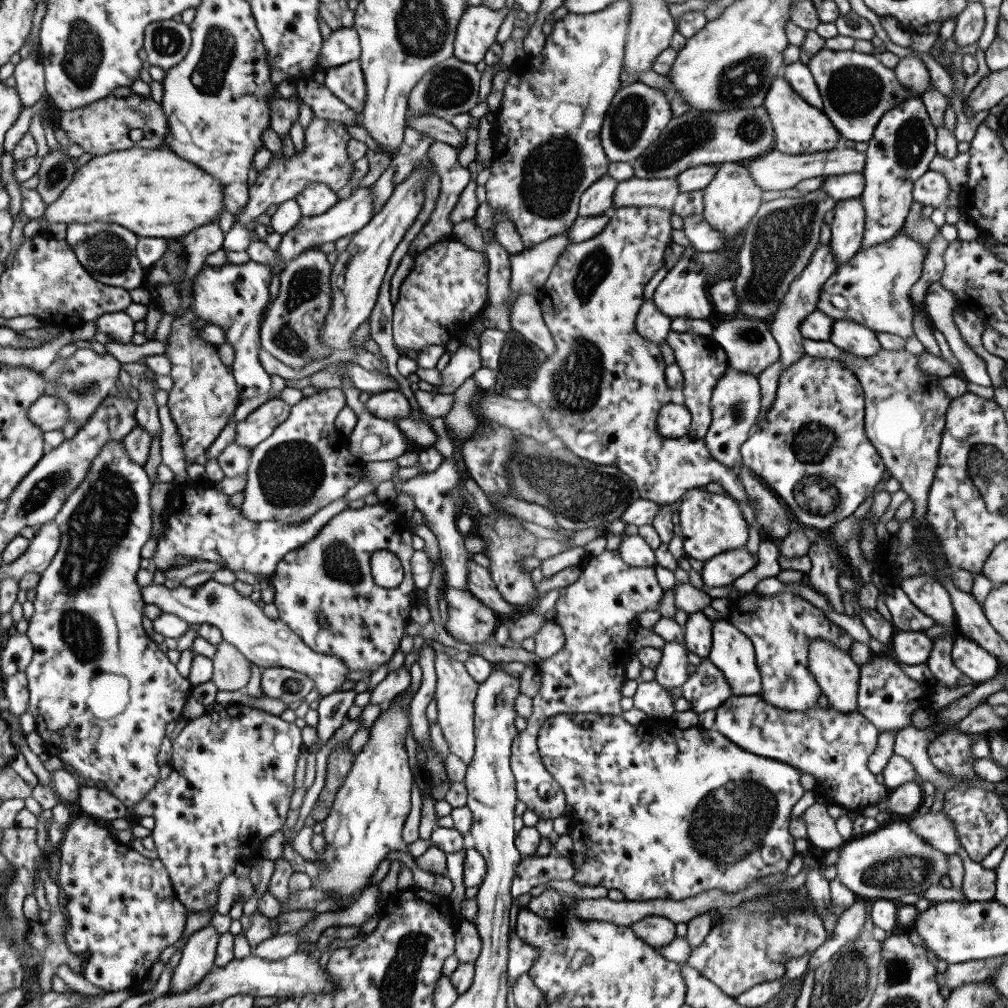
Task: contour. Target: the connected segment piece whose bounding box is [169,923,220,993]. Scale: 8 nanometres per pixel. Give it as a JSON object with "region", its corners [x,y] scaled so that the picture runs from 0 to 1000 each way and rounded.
{"region":[[[207,916],[188,927],[180,942],[180,948],[169,970],[168,985],[179,985],[198,975],[212,959],[212,948],[217,926]]]}

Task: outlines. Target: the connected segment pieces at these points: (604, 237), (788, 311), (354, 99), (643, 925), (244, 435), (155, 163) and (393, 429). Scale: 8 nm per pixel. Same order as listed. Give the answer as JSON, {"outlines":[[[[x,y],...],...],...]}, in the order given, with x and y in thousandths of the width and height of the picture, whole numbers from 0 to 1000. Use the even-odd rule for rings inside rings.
{"outlines":[[[[613,206],[608,208],[604,220],[598,225],[598,228],[591,232],[584,238],[579,238],[574,241],[564,241],[559,250],[553,255],[549,266],[544,272],[543,278],[537,284],[534,292],[534,301],[536,304],[536,311],[539,314],[541,323],[544,325],[546,332],[549,334],[549,340],[551,341],[551,348],[547,353],[535,361],[532,367],[531,373],[528,379],[523,383],[523,396],[526,400],[532,401],[532,404],[537,406],[539,415],[544,417],[544,422],[548,425],[548,428],[552,431],[552,434],[560,438],[561,444],[568,447],[574,454],[586,457],[588,460],[596,460],[602,462],[609,462],[613,464],[618,470],[621,470],[626,474],[630,484],[633,486],[633,492],[637,495],[646,496],[654,501],[666,500],[670,498],[675,492],[679,490],[681,486],[689,483],[698,483],[703,478],[710,478],[719,486],[723,493],[729,497],[740,496],[740,490],[737,481],[734,479],[731,473],[730,466],[717,462],[714,458],[711,458],[705,454],[697,436],[688,436],[684,433],[676,434],[675,436],[661,436],[658,435],[651,427],[651,409],[658,403],[658,401],[664,400],[666,395],[666,387],[661,382],[659,376],[660,361],[655,353],[655,348],[650,340],[643,339],[641,335],[638,335],[634,330],[630,329],[629,317],[631,316],[634,305],[639,299],[637,294],[638,284],[642,282],[645,276],[648,276],[648,272],[659,264],[658,250],[660,246],[666,242],[666,223],[664,223],[664,215],[666,210],[662,208],[652,208],[651,206]]],[[[821,241],[811,244],[803,255],[801,264],[783,281],[781,290],[775,296],[776,299],[765,315],[762,316],[761,322],[764,330],[773,345],[772,356],[775,358],[776,364],[772,373],[776,370],[776,367],[780,367],[782,363],[785,363],[787,359],[798,352],[797,344],[795,344],[796,333],[793,329],[793,320],[796,315],[810,307],[809,303],[814,283],[828,270],[830,265],[829,256],[824,252]]],[[[355,60],[323,68],[320,84],[342,105],[352,110],[355,119],[359,118],[358,108],[362,100],[362,83],[360,83]]],[[[641,909],[625,917],[624,921],[640,937],[651,941],[664,937],[671,930],[669,915],[660,910]]],[[[278,395],[259,398],[241,417],[234,418],[231,438],[249,447],[285,415],[287,408],[288,401],[283,401]]],[[[133,146],[90,156],[73,170],[68,183],[59,191],[58,195],[53,202],[46,204],[45,211],[39,219],[26,218],[24,220],[22,225],[24,236],[44,230],[48,222],[88,222],[96,218],[106,222],[118,222],[130,228],[137,235],[176,236],[176,234],[184,234],[186,230],[193,228],[197,222],[205,222],[217,210],[223,208],[218,181],[214,177],[209,177],[207,173],[203,173],[190,161],[184,161],[176,157],[176,154],[170,153],[166,147]]],[[[334,367],[339,375],[338,386],[342,390],[343,402],[353,411],[353,420],[350,427],[343,432],[345,436],[345,447],[352,454],[356,454],[361,460],[363,458],[374,458],[381,456],[392,456],[404,447],[406,442],[405,435],[393,424],[389,418],[373,416],[370,412],[363,409],[360,398],[356,396],[356,386],[341,371],[341,367]]]]}

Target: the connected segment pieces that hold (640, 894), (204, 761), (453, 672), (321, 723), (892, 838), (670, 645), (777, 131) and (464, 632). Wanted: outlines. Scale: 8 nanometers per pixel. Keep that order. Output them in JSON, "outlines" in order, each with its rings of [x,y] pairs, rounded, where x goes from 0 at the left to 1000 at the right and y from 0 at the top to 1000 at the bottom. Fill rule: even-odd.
{"outlines":[[[[559,707],[553,708],[551,710],[543,711],[543,714],[540,714],[540,717],[535,721],[534,729],[532,732],[533,744],[541,761],[541,764],[547,769],[549,774],[552,774],[552,777],[557,781],[557,784],[560,788],[560,793],[562,798],[567,802],[566,806],[566,821],[563,823],[563,829],[567,833],[567,839],[565,844],[565,849],[563,852],[566,854],[569,866],[565,871],[570,877],[576,879],[598,879],[598,881],[611,881],[614,882],[614,885],[619,887],[619,891],[623,894],[639,894],[639,893],[678,893],[679,891],[684,891],[685,889],[689,889],[694,885],[699,885],[700,883],[713,882],[718,886],[728,886],[732,883],[739,881],[743,875],[757,869],[763,869],[763,867],[769,867],[770,865],[777,866],[779,861],[785,852],[790,848],[790,844],[787,841],[787,836],[789,832],[785,830],[785,827],[782,825],[782,818],[785,813],[784,804],[785,801],[797,790],[797,782],[793,777],[793,772],[795,772],[794,764],[784,761],[782,758],[777,758],[772,754],[766,752],[759,752],[758,750],[751,750],[750,748],[745,748],[736,742],[733,742],[730,738],[727,738],[720,730],[717,730],[714,726],[711,726],[708,722],[694,722],[693,720],[684,721],[681,723],[674,723],[668,713],[657,713],[655,715],[654,724],[650,722],[644,722],[648,718],[644,718],[640,712],[640,718],[637,716],[631,719],[624,718],[620,716],[614,709],[592,709],[586,707]]],[[[232,699],[227,704],[203,705],[202,708],[191,714],[187,714],[185,719],[178,725],[170,739],[170,750],[167,760],[169,769],[166,773],[159,773],[152,782],[129,804],[132,810],[130,813],[135,814],[142,810],[153,812],[153,821],[149,825],[154,843],[155,851],[158,852],[166,864],[170,879],[173,881],[175,892],[182,896],[182,899],[188,904],[208,903],[212,905],[212,897],[215,893],[215,880],[225,866],[231,866],[233,856],[241,854],[241,851],[247,854],[252,849],[257,849],[257,839],[272,825],[283,821],[284,808],[288,790],[291,783],[291,768],[293,768],[293,758],[297,750],[297,739],[300,738],[298,723],[292,718],[281,715],[277,710],[260,705],[257,702],[244,699]]],[[[431,645],[431,666],[433,675],[429,692],[433,698],[433,716],[436,718],[445,746],[457,756],[465,758],[470,747],[469,694],[475,678],[468,675],[461,665],[460,658],[449,654],[443,645],[440,647]]],[[[350,685],[334,686],[326,690],[319,691],[316,694],[313,705],[315,710],[313,727],[315,734],[313,738],[306,742],[306,746],[313,748],[324,733],[338,720],[340,712],[344,712],[343,708],[346,701],[350,699],[352,688]]],[[[899,813],[883,814],[873,818],[866,826],[856,828],[855,831],[840,833],[830,842],[830,853],[827,855],[829,872],[841,881],[844,887],[852,892],[891,892],[898,887],[917,887],[925,877],[932,876],[932,872],[939,865],[939,847],[928,843],[921,835],[916,835],[906,822],[900,820]]],[[[661,637],[655,643],[655,656],[649,663],[649,677],[666,687],[667,693],[673,693],[672,686],[682,675],[682,649],[678,638]]],[[[775,71],[765,80],[756,102],[767,127],[767,147],[772,151],[785,154],[799,154],[802,152],[824,150],[832,146],[834,136],[826,127],[824,120],[816,114],[815,109],[811,109],[800,103],[783,86],[783,82],[777,78]]],[[[440,583],[438,590],[443,597],[440,624],[445,632],[466,640],[481,637],[489,630],[492,609],[467,588]]]]}

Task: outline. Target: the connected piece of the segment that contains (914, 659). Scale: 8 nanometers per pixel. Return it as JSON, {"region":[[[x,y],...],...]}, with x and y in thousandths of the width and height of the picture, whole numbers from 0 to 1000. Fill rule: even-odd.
{"region":[[[888,626],[883,634],[882,649],[892,658],[916,659],[925,644],[925,634],[916,627]]]}

